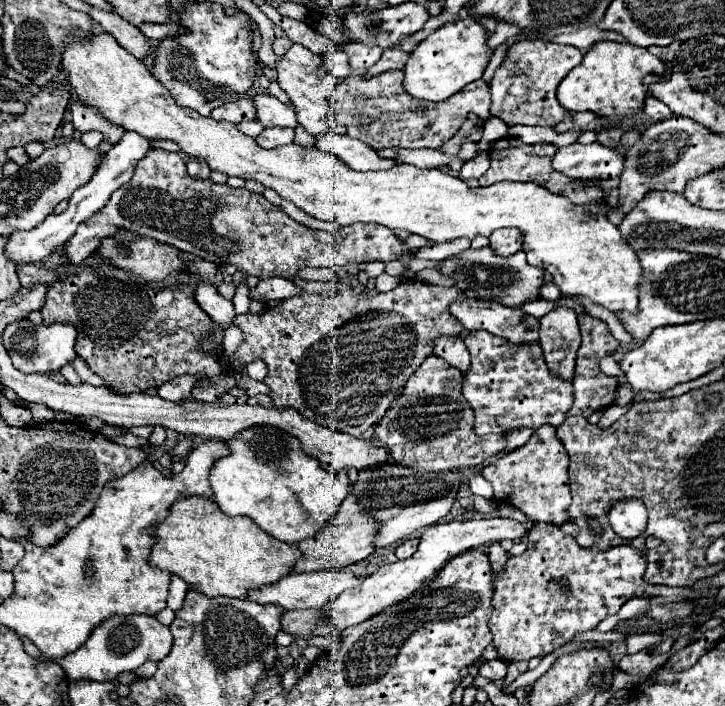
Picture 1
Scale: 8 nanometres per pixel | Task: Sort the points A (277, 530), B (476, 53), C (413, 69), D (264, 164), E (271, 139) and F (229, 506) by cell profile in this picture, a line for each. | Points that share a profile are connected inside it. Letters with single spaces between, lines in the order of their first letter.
A F
B C
D
E

